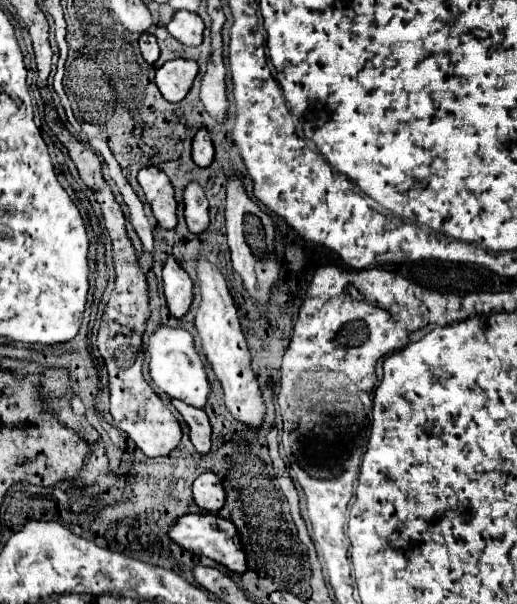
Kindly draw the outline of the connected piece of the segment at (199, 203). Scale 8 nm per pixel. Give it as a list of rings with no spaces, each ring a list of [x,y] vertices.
[[[188,184],[184,192],[184,216],[192,234],[202,234],[208,228],[208,200],[200,184]]]

